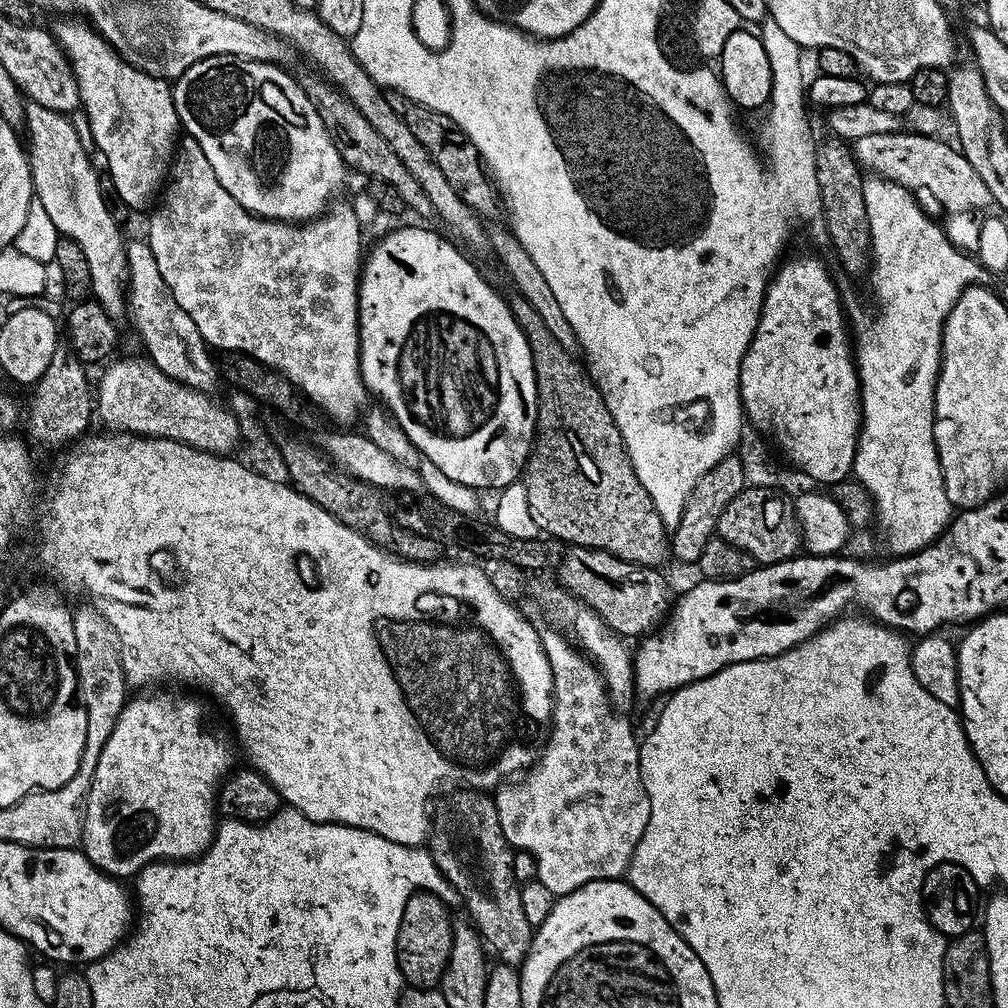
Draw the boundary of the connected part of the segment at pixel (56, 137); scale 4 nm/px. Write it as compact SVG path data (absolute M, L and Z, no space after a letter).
M29 103L23 127L28 130L26 155L32 171L32 191L35 199L50 214L59 235L72 239L89 260L91 295L113 318L126 312L126 292L122 285L128 274L128 254L125 237L120 237L121 225L106 210L105 189L100 189L100 176L92 169L92 160L71 124L62 112L46 110L46 106Z

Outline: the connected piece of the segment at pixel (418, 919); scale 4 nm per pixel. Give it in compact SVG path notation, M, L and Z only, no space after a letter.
M432 890L413 894L402 910L402 922L398 926L396 957L405 985L413 988L434 988L439 985L452 949L453 917L448 917L448 908Z

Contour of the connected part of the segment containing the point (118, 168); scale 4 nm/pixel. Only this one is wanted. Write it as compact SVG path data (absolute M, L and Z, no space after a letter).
M83 19L61 20L64 21L54 28L54 35L72 64L72 73L76 75L82 112L88 115L92 140L97 150L108 159L111 191L126 202L129 210L147 209L165 183L182 132L169 81L129 64Z

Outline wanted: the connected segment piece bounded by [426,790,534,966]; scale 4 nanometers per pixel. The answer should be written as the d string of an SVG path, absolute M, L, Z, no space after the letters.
M456 790L451 793L452 801L448 804L448 820L444 820L440 824L440 828L433 827L430 835L426 841L427 847L430 849L434 862L438 866L438 870L444 875L445 881L457 892L458 895L464 899L464 904L468 907L468 912L471 923L474 925L477 932L480 933L481 941L496 955L495 959L501 964L511 964L513 966L519 966L524 963L526 954L530 950L532 945L532 937L534 935L534 925L530 922L526 922L526 914L522 911L522 898L520 897L521 885L517 883L514 870L512 869L512 858L514 849L511 844L506 842L506 838L502 834L502 826L498 822L498 810L496 809L495 799L491 795L485 794L480 790Z

